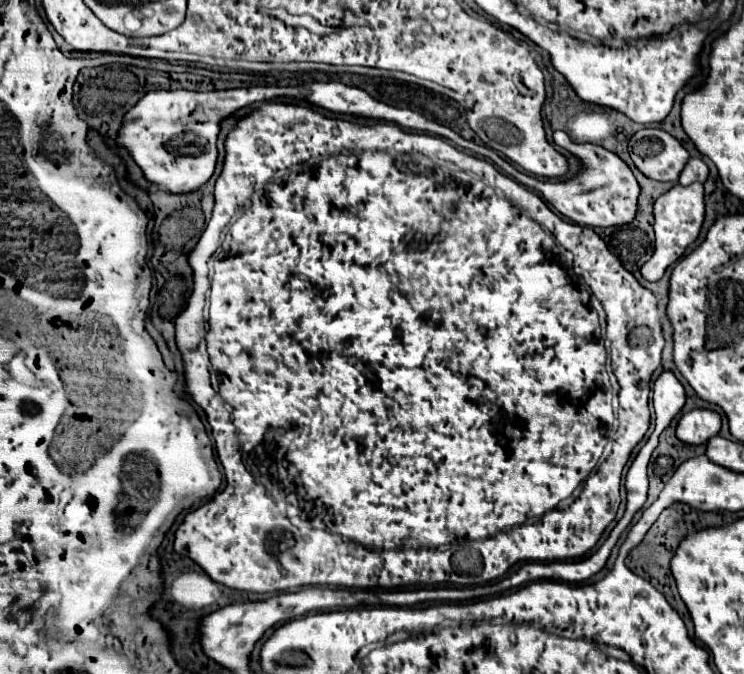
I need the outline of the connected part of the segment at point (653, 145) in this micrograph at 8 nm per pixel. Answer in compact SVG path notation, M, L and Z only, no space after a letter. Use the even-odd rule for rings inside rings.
M641 128L629 140L629 156L639 172L659 182L677 182L689 152L665 130Z

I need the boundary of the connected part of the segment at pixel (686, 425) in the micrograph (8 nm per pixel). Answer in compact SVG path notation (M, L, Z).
M691 410L677 424L677 438L685 444L707 444L721 428L721 416L713 410Z

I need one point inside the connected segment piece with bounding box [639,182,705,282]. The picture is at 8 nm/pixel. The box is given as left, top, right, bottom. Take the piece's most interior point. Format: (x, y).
(678, 213)

